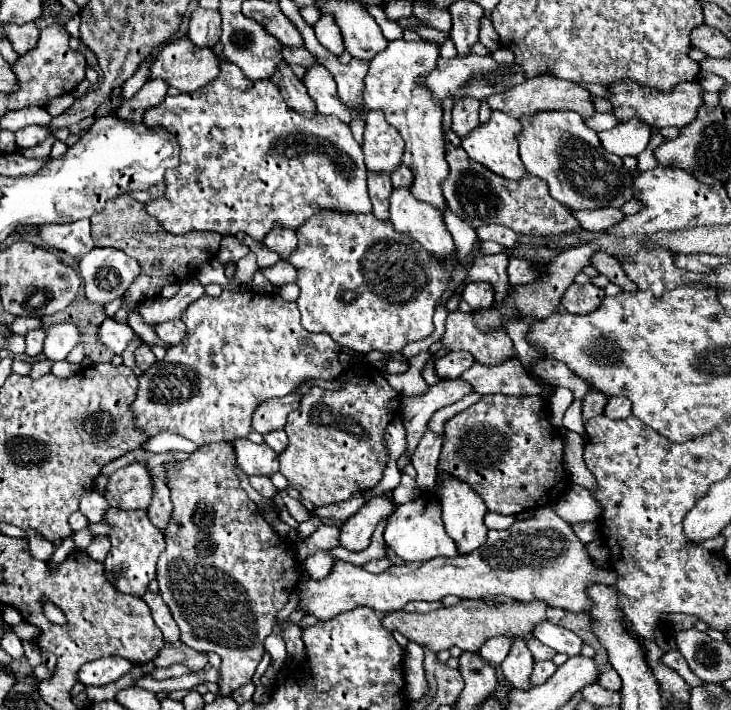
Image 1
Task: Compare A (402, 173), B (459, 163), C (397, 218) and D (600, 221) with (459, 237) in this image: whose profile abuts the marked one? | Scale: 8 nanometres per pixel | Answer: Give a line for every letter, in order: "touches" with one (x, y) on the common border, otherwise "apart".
A: apart
B: touches (460, 218)
C: touches (449, 231)
D: apart

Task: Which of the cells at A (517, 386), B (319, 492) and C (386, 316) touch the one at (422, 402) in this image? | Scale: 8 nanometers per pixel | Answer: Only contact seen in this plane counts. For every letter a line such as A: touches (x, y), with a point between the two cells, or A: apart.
A: touches (465, 383)
B: touches (400, 405)
C: apart

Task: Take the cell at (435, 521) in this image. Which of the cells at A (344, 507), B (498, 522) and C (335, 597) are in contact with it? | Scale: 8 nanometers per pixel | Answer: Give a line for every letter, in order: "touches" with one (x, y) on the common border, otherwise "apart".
A: apart
B: apart
C: touches (432, 558)

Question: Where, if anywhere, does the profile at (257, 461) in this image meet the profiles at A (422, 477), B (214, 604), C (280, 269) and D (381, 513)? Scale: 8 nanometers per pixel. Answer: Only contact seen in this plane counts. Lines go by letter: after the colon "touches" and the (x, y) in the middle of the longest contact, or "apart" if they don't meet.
A: apart
B: touches (236, 455)
C: apart
D: apart

